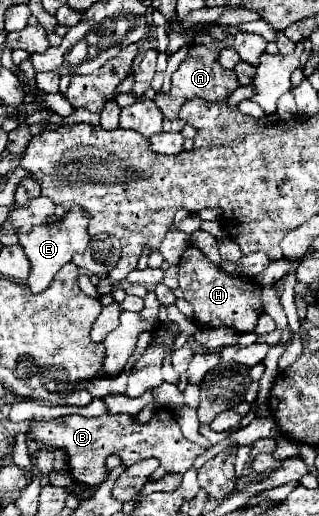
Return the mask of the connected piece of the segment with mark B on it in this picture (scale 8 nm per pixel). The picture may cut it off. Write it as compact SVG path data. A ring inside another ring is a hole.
M158 409L154 417L144 425L134 423L130 415L102 415L102 417L66 415L52 421L30 421L28 437L36 441L40 447L54 447L66 451L72 479L84 485L98 485L108 477L104 463L106 457L112 453L120 455L126 467L136 461L156 457L168 473L186 473L194 465L196 457L200 457L206 451L204 447L190 443L182 435L180 425L176 423L174 413L170 409Z

